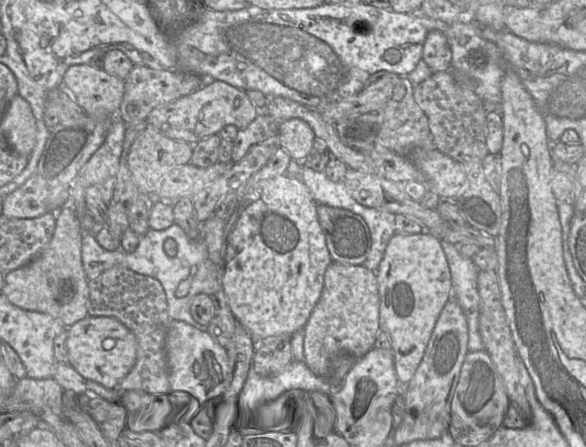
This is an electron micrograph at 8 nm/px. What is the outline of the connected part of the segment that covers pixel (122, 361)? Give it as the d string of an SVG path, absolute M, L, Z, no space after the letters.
M86 317L63 333L69 365L87 382L106 390L119 390L132 376L137 339L122 323L107 317Z

